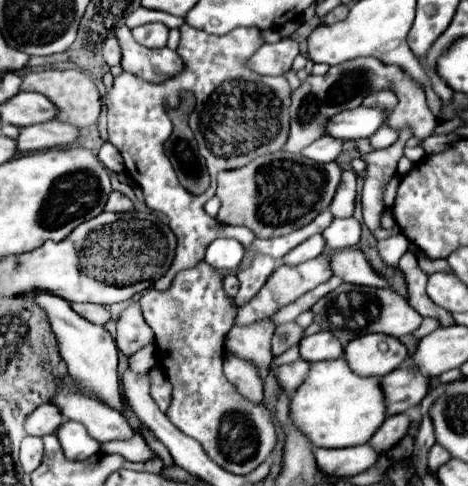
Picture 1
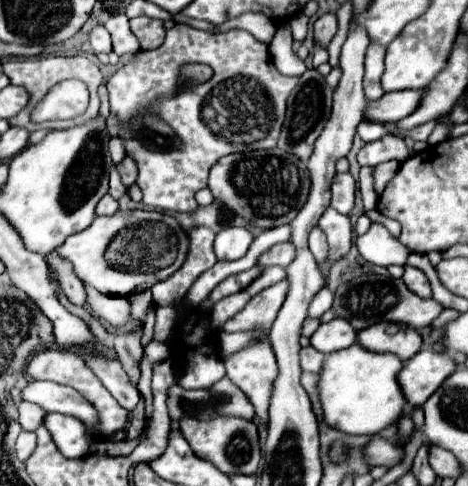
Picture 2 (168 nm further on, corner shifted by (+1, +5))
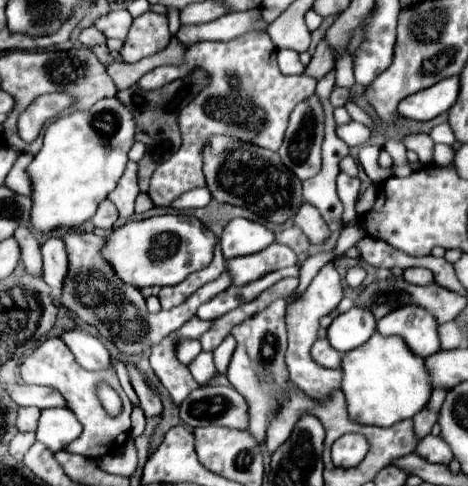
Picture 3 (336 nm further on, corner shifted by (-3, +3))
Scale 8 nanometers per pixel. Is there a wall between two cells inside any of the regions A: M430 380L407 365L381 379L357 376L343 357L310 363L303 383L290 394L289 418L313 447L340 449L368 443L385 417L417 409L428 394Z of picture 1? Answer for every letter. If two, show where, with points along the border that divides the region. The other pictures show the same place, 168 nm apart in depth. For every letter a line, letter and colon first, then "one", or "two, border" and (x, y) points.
A: two, border (380, 379), (378, 381), (384, 400), (386, 416)

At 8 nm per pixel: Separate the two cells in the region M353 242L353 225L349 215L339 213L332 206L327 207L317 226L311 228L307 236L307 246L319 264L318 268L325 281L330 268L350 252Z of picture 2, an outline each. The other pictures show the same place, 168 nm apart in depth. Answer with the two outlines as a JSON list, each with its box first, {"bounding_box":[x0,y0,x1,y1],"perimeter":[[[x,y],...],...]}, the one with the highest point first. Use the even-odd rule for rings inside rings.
[{"bounding_box":[317,206,353,281],"perimeter":[[[329,206],[326,208],[326,211],[323,211],[317,227],[322,228],[322,231],[324,231],[327,238],[327,245],[329,246],[329,255],[326,260],[323,260],[318,265],[326,281],[333,264],[342,259],[342,257],[345,257],[353,246],[353,225],[350,223],[349,215],[343,215],[343,213],[339,213],[332,206]]]},{"bounding_box":[307,226,329,264],"perimeter":[[[315,226],[311,228],[310,234],[307,236],[307,246],[309,246],[311,254],[318,264],[321,264],[323,260],[326,260],[329,255],[327,238],[320,227]]]}]

